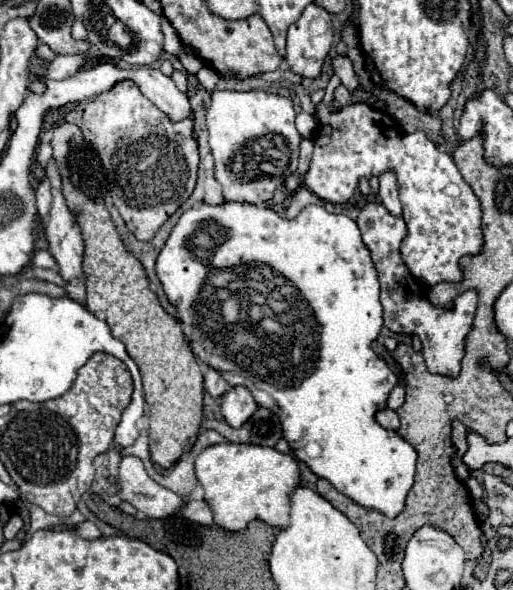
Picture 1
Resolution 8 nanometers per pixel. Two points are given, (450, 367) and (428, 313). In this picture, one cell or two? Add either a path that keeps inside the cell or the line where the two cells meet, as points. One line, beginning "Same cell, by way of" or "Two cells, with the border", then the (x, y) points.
Same cell, by way of (440, 340)

